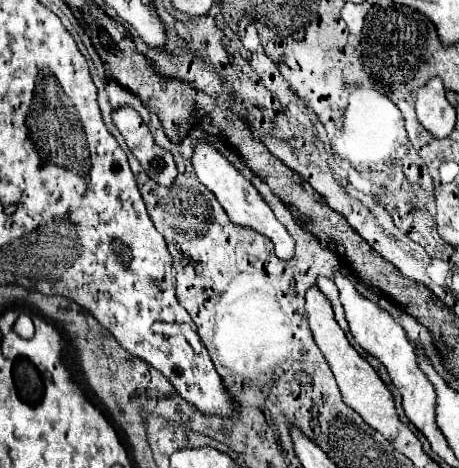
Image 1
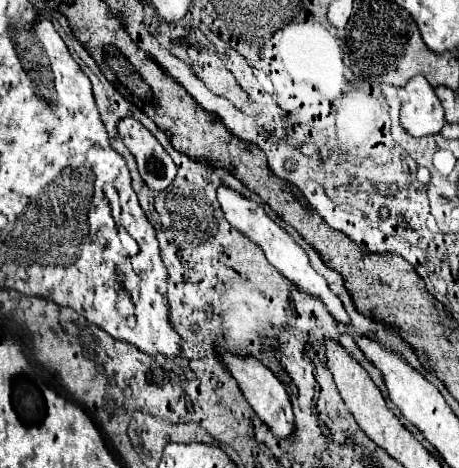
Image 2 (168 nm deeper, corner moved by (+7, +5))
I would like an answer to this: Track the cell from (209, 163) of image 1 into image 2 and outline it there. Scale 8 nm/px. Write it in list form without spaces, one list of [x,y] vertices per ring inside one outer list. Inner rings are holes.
[[[219,187],[217,191],[217,199],[221,203],[221,209],[225,213],[225,219],[237,229],[241,231],[247,239],[251,239],[253,243],[257,243],[257,247],[265,253],[267,261],[279,271],[283,273],[301,293],[307,293],[311,297],[317,297],[323,301],[323,305],[327,307],[329,315],[335,319],[335,323],[339,325],[351,325],[351,319],[349,315],[345,313],[341,301],[337,295],[331,293],[331,289],[327,287],[327,281],[309,265],[309,259],[307,259],[307,253],[293,241],[293,237],[283,229],[279,227],[273,219],[267,217],[267,213],[263,211],[263,207],[259,207],[257,203],[253,203],[251,199],[245,199],[241,197],[239,193],[233,193],[233,189],[225,189],[225,187]]]

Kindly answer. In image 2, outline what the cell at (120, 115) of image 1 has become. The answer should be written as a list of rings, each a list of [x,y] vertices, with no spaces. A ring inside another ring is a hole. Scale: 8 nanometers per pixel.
[[[133,117],[119,121],[119,137],[137,159],[139,175],[153,191],[165,191],[175,179],[175,163],[161,143]]]

